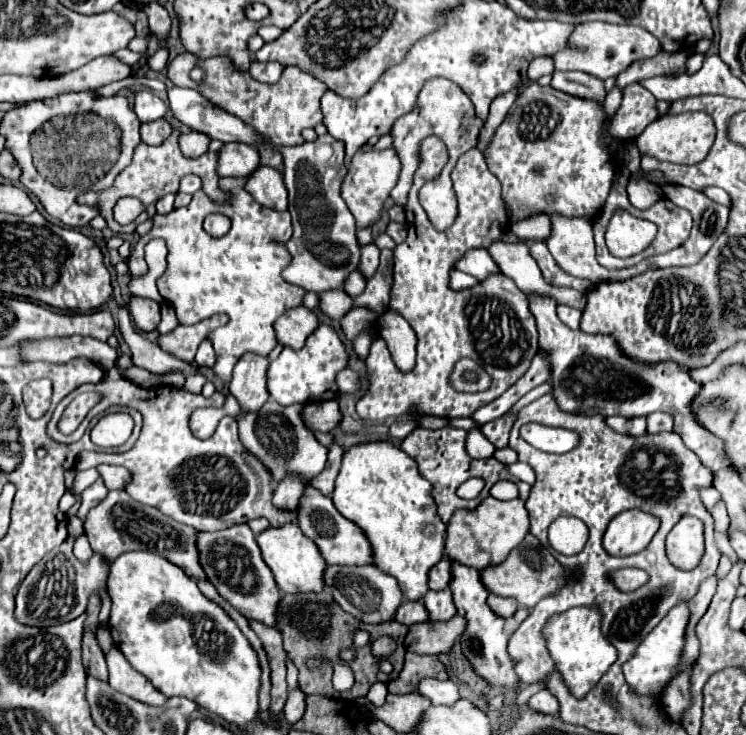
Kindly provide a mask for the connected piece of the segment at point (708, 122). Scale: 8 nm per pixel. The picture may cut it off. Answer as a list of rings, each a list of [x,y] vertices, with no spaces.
[[[704,112],[666,114],[646,126],[646,130],[636,138],[636,146],[640,148],[642,156],[652,156],[660,161],[680,165],[694,165],[708,156],[714,138],[716,138],[716,126],[708,114]]]

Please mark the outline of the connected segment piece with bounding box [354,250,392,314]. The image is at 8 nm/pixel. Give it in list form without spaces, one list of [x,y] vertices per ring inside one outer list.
[[[382,250],[380,266],[376,274],[368,278],[368,286],[354,300],[354,306],[368,306],[378,314],[384,314],[388,310],[390,288],[392,288],[392,250]]]

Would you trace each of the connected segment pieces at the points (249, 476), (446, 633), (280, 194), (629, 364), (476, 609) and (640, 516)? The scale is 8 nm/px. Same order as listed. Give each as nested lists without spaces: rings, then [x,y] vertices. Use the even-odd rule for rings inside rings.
[[[116,368],[108,370],[98,384],[80,386],[82,392],[98,390],[106,394],[112,404],[124,404],[136,408],[142,414],[142,432],[134,448],[124,454],[104,454],[104,452],[82,452],[76,460],[78,470],[88,470],[90,466],[116,464],[126,466],[132,472],[132,484],[126,492],[148,506],[156,506],[164,514],[178,522],[196,526],[200,532],[226,530],[228,526],[244,524],[252,518],[268,518],[270,526],[284,526],[294,522],[296,510],[276,510],[272,506],[274,480],[270,470],[254,456],[248,454],[238,438],[238,426],[232,416],[224,416],[212,438],[198,440],[188,428],[188,418],[196,408],[214,406],[222,408],[226,402],[224,392],[216,392],[212,398],[200,394],[190,394],[184,388],[174,386],[152,386],[140,388],[120,376]],[[264,486],[264,498],[262,498]]]
[[[454,616],[446,622],[422,622],[416,626],[410,626],[410,632],[406,636],[406,648],[408,652],[416,654],[448,654],[454,646],[454,642],[464,632],[464,618]]]
[[[260,166],[246,184],[246,190],[256,198],[258,204],[284,212],[288,208],[288,190],[280,170]]]
[[[530,296],[530,310],[536,316],[540,332],[540,352],[550,362],[550,382],[552,396],[564,412],[572,414],[626,414],[648,416],[656,410],[674,416],[674,432],[680,434],[684,444],[696,452],[704,466],[712,472],[730,466],[730,458],[724,450],[724,440],[716,434],[704,430],[692,412],[692,402],[700,394],[702,386],[692,382],[686,366],[678,362],[656,362],[640,364],[628,358],[618,346],[616,338],[604,334],[584,334],[582,330],[572,330],[556,320],[556,302],[552,298]]]
[[[450,562],[452,564],[452,582],[450,582],[450,590],[454,594],[454,604],[458,608],[458,614],[464,616],[468,620],[466,632],[462,634],[460,642],[462,642],[462,650],[466,654],[466,658],[472,662],[474,670],[486,678],[490,684],[494,686],[518,686],[518,676],[514,672],[514,660],[510,658],[510,654],[506,652],[508,646],[508,636],[506,636],[506,620],[496,616],[490,606],[486,604],[488,598],[488,590],[484,588],[482,580],[480,580],[480,572],[476,572],[474,568],[468,568],[460,562]]]
[[[626,510],[612,518],[604,534],[604,548],[612,556],[630,556],[644,550],[660,522],[642,510]]]

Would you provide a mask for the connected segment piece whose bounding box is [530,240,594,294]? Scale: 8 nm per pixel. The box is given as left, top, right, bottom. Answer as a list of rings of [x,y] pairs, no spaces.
[[[542,240],[532,242],[532,244],[530,244],[530,252],[532,252],[534,260],[538,262],[538,266],[540,266],[542,274],[544,274],[544,278],[546,278],[548,282],[558,284],[558,286],[570,286],[570,288],[576,288],[576,290],[580,290],[580,292],[584,292],[584,294],[592,290],[594,282],[568,276],[566,272],[562,272],[562,270],[556,266],[552,254],[550,254],[548,248],[546,248],[546,242],[542,242]]]

